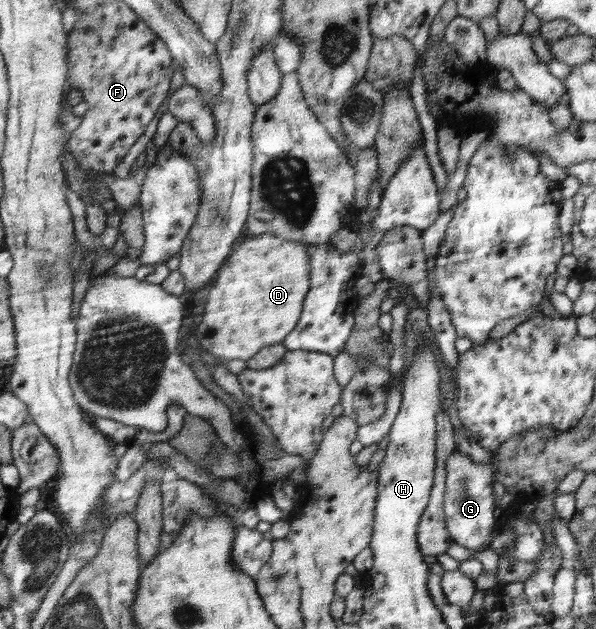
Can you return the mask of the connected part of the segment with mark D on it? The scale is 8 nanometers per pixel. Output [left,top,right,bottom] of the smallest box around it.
[196,234,310,369]

